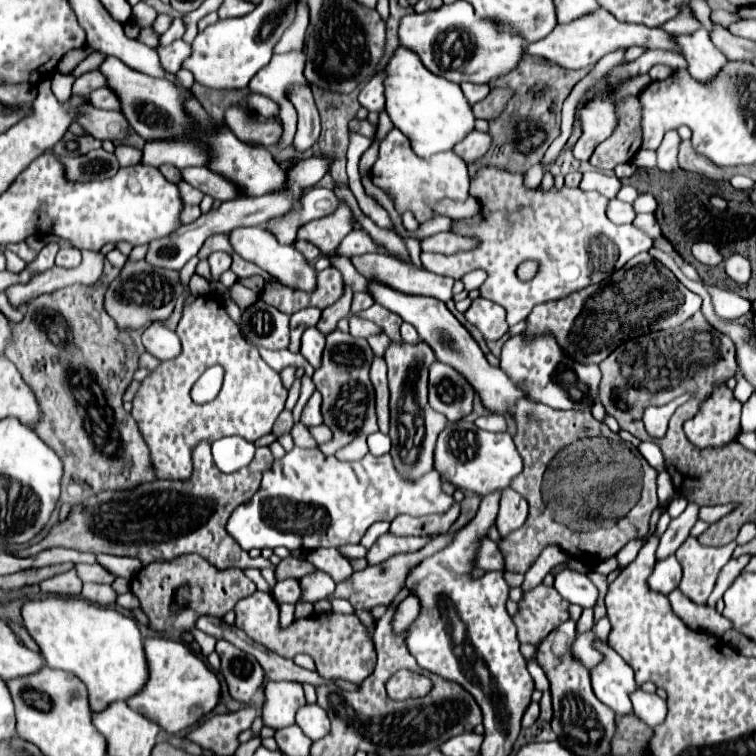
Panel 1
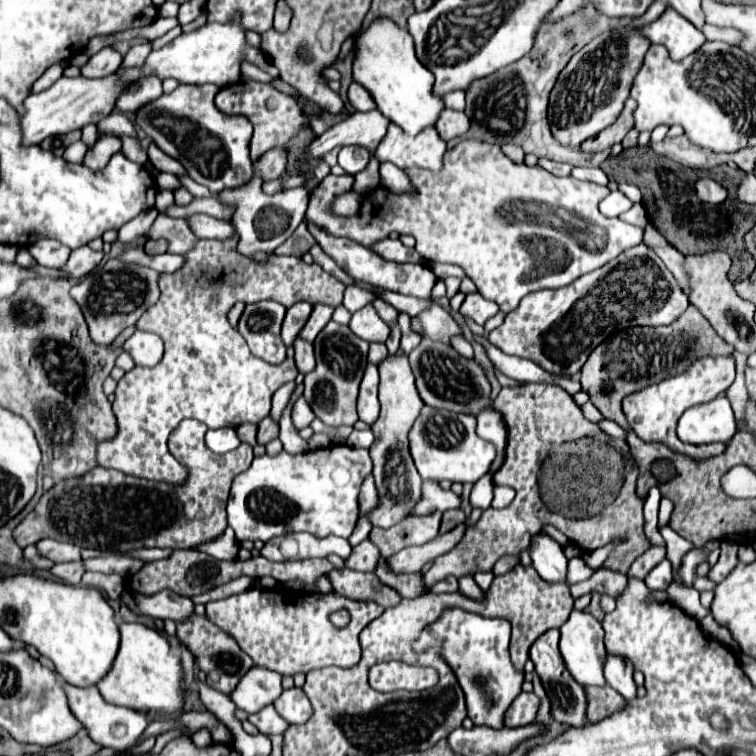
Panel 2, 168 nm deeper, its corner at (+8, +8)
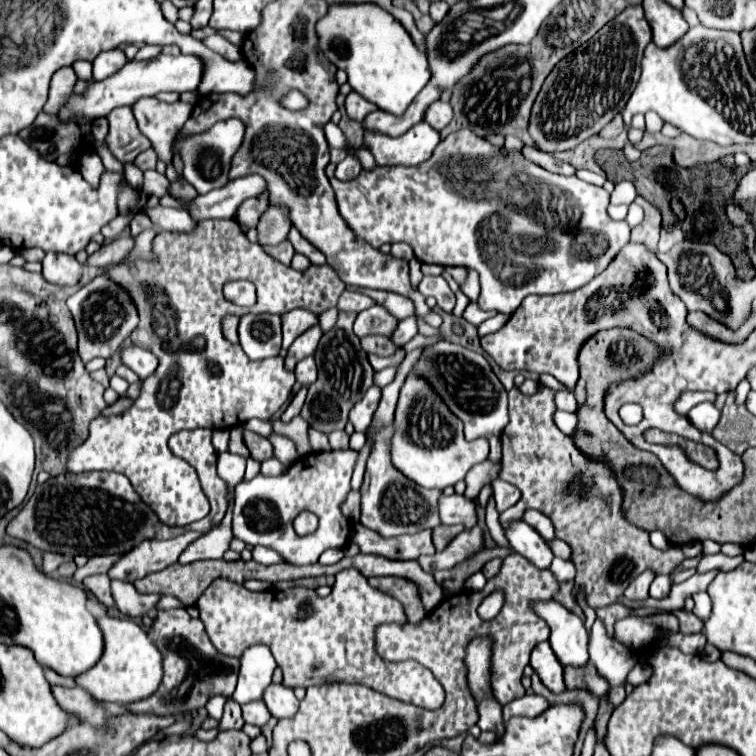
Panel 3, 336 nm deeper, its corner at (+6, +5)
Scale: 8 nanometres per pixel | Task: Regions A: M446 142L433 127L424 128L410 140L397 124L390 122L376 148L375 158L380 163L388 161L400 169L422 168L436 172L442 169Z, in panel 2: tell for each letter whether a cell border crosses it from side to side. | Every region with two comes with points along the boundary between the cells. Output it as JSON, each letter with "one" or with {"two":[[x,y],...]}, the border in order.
{"A":"one"}

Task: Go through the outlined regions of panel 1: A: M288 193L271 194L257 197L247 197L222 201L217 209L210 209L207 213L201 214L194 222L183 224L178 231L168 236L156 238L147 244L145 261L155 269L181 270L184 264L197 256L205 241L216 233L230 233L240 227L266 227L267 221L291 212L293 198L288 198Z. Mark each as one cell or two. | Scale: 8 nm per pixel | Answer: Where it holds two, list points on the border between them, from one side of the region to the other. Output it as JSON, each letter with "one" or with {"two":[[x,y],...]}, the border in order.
{"A":"one"}

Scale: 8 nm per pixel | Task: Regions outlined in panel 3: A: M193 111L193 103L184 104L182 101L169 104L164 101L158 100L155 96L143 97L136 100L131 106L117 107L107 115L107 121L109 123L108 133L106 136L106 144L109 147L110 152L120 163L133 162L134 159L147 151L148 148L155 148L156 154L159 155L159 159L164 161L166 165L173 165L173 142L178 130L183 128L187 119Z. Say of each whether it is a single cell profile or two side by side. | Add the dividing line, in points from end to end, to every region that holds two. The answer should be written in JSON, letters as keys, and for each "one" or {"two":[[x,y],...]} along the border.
{"A":{"two":[[131,106],[139,130],[150,141],[151,145]]}}

